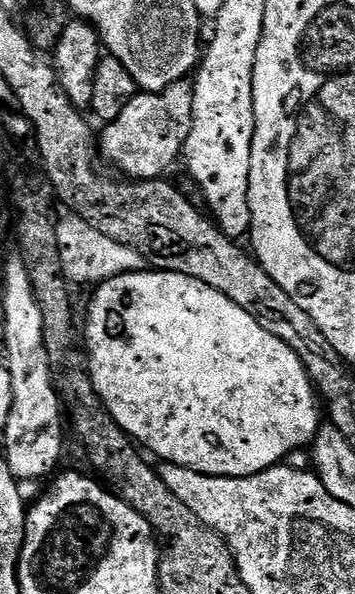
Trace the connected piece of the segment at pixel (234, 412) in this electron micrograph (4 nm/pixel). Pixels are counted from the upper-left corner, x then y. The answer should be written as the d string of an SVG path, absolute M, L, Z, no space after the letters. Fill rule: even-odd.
M154 268L104 278L94 290L95 295L87 306L87 350L85 346L85 362L91 371L93 388L109 416L113 416L128 438L138 443L144 451L152 450L159 460L184 466L198 474L212 474L215 478L244 478L259 474L270 466L280 465L295 450L302 450L314 443L321 425L321 406L305 364L301 364L297 352L293 352L285 340L273 336L273 332L265 332L265 328L261 328L261 324L257 324L257 320L253 320L245 308L237 308L229 296L217 292L217 288L209 288L209 284L201 284L201 280L193 280L193 276L181 276L181 272Z

